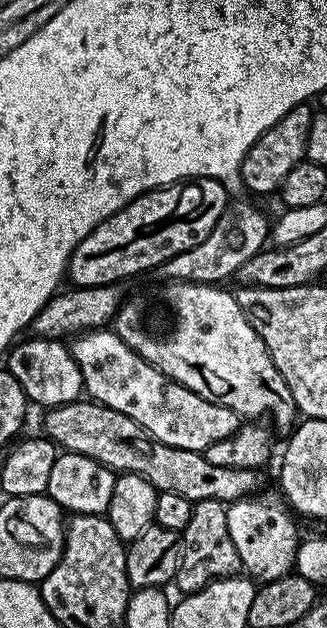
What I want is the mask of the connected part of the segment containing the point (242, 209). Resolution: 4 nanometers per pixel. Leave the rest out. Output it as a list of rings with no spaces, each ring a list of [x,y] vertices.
[[[229,200],[218,223],[214,223],[214,231],[210,231],[210,235],[206,235],[198,247],[190,247],[190,251],[182,251],[182,255],[174,255],[174,259],[159,265],[159,276],[166,281],[189,281],[214,286],[224,283],[227,277],[235,278],[242,263],[246,263],[246,259],[254,259],[254,255],[258,255],[270,241],[270,217],[254,202],[246,200]]]

